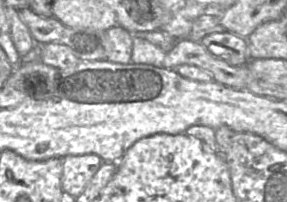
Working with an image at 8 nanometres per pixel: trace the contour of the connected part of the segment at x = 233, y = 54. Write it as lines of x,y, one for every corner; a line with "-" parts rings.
225,31
207,35
199,42
211,54
232,66
241,66
249,62
246,38

